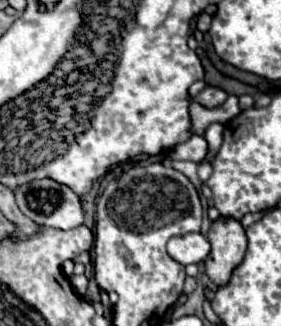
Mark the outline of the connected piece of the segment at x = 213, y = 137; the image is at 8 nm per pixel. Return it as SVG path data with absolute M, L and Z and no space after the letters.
M212 123L206 133L204 133L206 141L208 141L208 153L206 157L202 159L202 163L210 163L214 157L216 157L216 151L220 149L220 143L222 143L222 125L220 123Z

